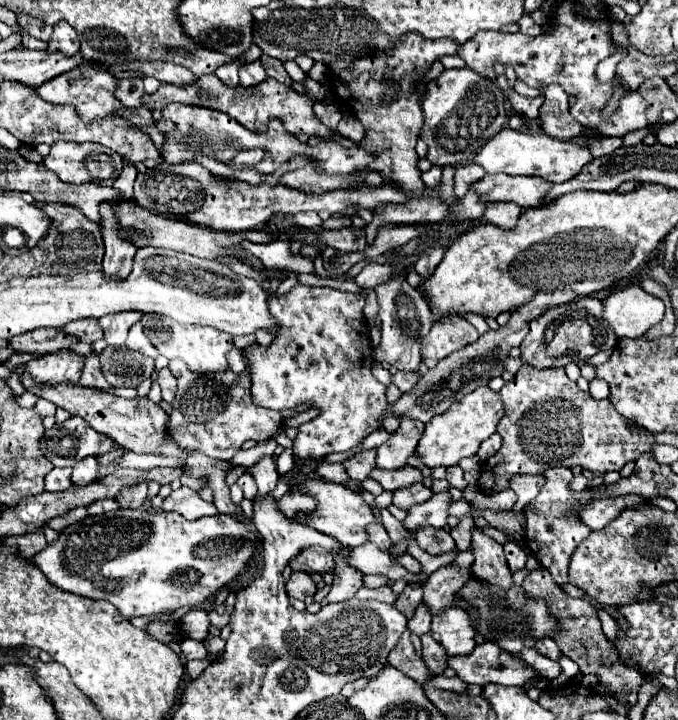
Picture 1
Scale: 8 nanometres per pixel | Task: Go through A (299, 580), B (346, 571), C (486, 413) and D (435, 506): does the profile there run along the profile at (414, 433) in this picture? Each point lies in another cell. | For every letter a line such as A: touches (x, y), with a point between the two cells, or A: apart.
A: apart
B: apart
C: touches (419, 438)
D: apart

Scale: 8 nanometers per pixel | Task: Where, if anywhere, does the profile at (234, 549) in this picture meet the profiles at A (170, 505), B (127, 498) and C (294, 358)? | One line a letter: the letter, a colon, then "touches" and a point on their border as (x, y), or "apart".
A: touches (185, 517)
B: touches (130, 508)
C: apart

